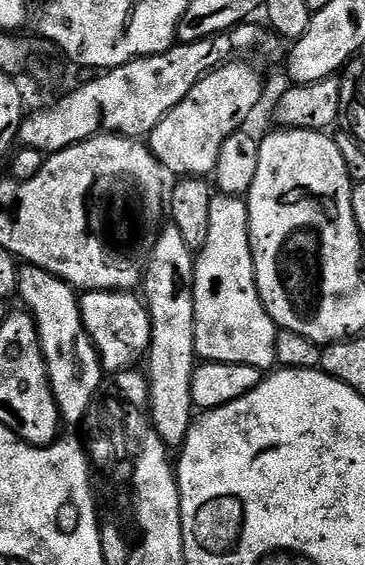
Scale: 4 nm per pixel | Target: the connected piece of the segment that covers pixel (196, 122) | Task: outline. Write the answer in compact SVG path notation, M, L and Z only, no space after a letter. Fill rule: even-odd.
M225 61L223 64L211 69L202 78L198 78L194 88L190 88L187 96L180 101L163 120L153 128L150 135L150 149L152 157L160 163L165 171L168 170L175 176L208 176L215 171L218 156L222 148L222 140L233 132L241 129L239 118L244 118L260 102L260 93L264 86L260 83L260 74L252 66L247 66L247 61Z

